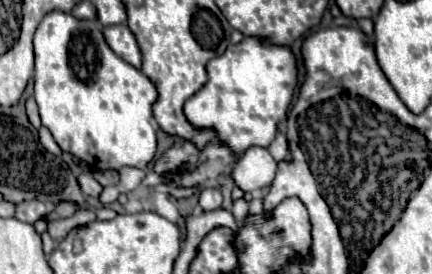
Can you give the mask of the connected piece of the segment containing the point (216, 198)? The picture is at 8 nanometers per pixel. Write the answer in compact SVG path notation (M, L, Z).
M214 189L202 191L202 195L200 195L200 207L202 207L204 211L218 209L220 205L222 205L222 193L220 193L220 191L214 191Z

